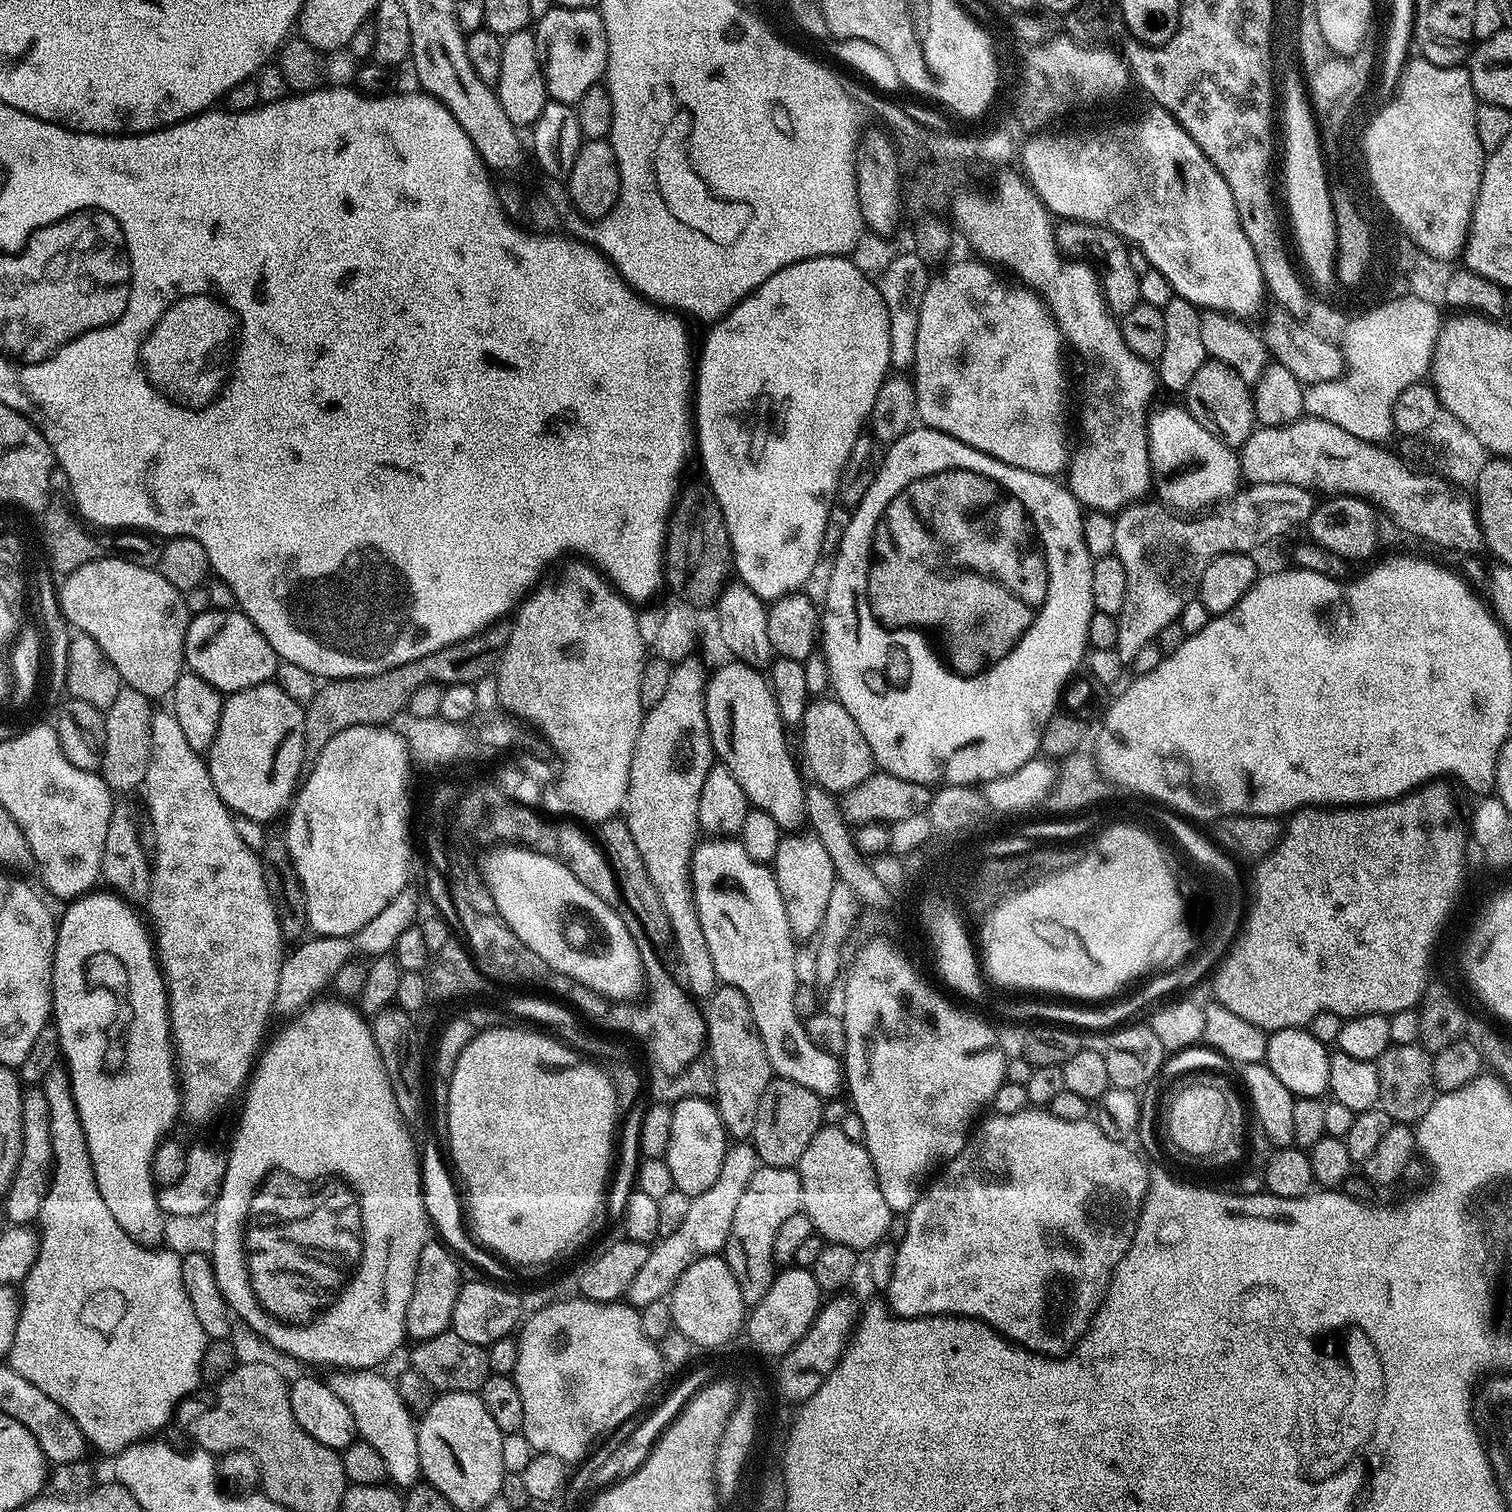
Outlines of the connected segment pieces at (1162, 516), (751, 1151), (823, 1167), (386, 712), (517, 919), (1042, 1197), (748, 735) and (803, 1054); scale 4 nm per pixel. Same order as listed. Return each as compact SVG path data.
M1248 484L1212 510L1217 512L1209 511L1195 518L1185 518L1159 503L1142 504L1144 502L1132 502L1127 508L1121 508L1115 513L1114 554L1126 570L1126 602L1122 602L1118 617L1118 642L1114 649L1121 661L1132 662L1143 647L1159 638L1166 626L1179 621L1182 606L1197 599L1202 574L1206 574L1206 566L1210 566L1214 558L1231 552L1255 553L1255 548L1286 535L1291 528L1296 528L1299 524L1300 527L1307 525L1318 503L1317 497L1312 496L1315 496L1313 489L1293 484Z
M736 1142L729 1147L722 1158L722 1170L718 1170L718 1178L710 1190L702 1190L702 1194L692 1197L690 1210L686 1214L682 1226L674 1230L674 1234L657 1239L649 1251L642 1270L628 1287L627 1303L640 1310L647 1310L659 1305L660 1299L671 1293L672 1287L682 1278L682 1274L691 1264L707 1256L723 1253L726 1238L730 1238L730 1225L734 1223L734 1209L737 1208L746 1186L750 1186L750 1178L754 1178L758 1161L756 1150L748 1142Z
M822 1126L810 1138L810 1146L806 1146L798 1165L802 1194L800 1203L802 1211L808 1215L813 1229L823 1236L829 1244L841 1244L857 1250L871 1250L889 1234L888 1227L894 1220L890 1206L886 1206L886 1198L882 1198L882 1190L878 1190L878 1182L874 1174L874 1166L867 1148L858 1142L850 1142L846 1134L842 1134L839 1126Z
M511 623L489 624L483 632L478 632L475 636L454 642L442 650L434 650L434 654L414 658L414 662L409 664L379 672L376 676L353 676L351 680L328 680L321 683L318 694L314 694L309 704L303 705L305 757L315 762L322 754L322 750L326 750L326 742L330 742L334 734L342 734L342 730L371 724L387 725L396 715L407 709L410 697L422 686L427 684L475 686L482 678L493 675L501 656L508 648L511 633Z
M496 846L478 864L484 884L493 896L496 915L521 939L522 943L538 954L553 973L569 976L609 1001L631 1001L643 987L643 968L638 946L632 933L626 930L624 916L615 907L607 905L602 898L578 882L562 860L548 857L523 846Z
M1031 1106L1018 1113L990 1116L984 1125L981 1123L971 1133L968 1143L961 1152L943 1165L939 1175L923 1189L916 1205L906 1213L908 1225L904 1228L904 1237L896 1244L893 1277L890 1278L892 1303L896 1305L897 1312L907 1313L911 1318L961 1316L979 1320L989 1328L995 1329L1005 1340L1021 1348L1027 1348L1029 1352L1037 1352L1039 1356L1049 1358L1063 1358L1088 1332L1096 1311L1108 1293L1118 1262L1122 1262L1126 1250L1130 1250L1140 1211L1148 1193L1150 1168L1139 1155L1136 1157L1128 1149L1127 1143L1110 1138L1091 1119L1082 1122L1064 1122L1051 1110Z
M731 663L722 665L713 676L711 673L707 677L704 690L704 713L710 726L715 759L726 765L734 778L738 778L738 786L742 786L751 807L768 812L782 830L799 829L806 820L805 784L800 779L798 761L796 762L788 749L788 740L784 737L786 720L780 715L780 708L776 705L776 696L772 693L769 677L761 669L752 668L749 664Z
M704 838L697 843L696 849L692 851L692 895L696 897L698 922L702 926L702 934L706 934L706 946L710 946L710 958L714 958L717 981L729 988L742 990L742 994L750 1006L750 1014L754 1018L758 1034L766 1046L766 1058L770 1058L773 1073L781 1080L798 1082L798 1086L806 1086L806 1090L814 1090L814 1094L818 1094L822 1098L835 1097L839 1093L836 1091L839 1088L841 1091L842 1085L845 1083L841 1061L837 1057L830 1055L826 1050L814 1046L814 1042L810 1042L805 1021L801 1020L794 1010L794 994L798 987L798 979L796 980L796 944L794 942L796 940L790 928L790 922L786 918L786 906L783 904L782 894L779 893L778 882L775 880L773 869L767 864L760 864L754 858L750 858L750 854L746 854L746 850L741 846L739 839Z

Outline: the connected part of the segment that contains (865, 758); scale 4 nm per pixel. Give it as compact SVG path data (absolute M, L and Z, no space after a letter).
M835 698L821 699L820 703L809 703L804 712L804 760L814 772L816 782L833 794L847 794L857 788L874 771L874 761L858 722L846 714L840 701Z

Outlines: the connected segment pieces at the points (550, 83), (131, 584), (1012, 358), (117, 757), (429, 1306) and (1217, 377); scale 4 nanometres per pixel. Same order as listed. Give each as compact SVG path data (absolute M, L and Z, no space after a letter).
M554 6L545 16L539 17L534 31L537 41L542 45L544 81L549 97L555 103L574 106L578 98L590 90L590 86L605 79L608 71L608 43L606 26L599 11L591 8L566 10Z
M118 558L96 560L96 566L86 565L86 570L78 569L65 575L62 583L68 587L68 608L63 617L69 625L78 622L77 633L94 638L94 642L102 642L102 654L110 652L112 656L120 654L120 650L134 646L134 640L162 640L168 646L176 648L180 640L180 632L188 629L190 613L184 601L184 593L177 591L156 568L143 568L134 562L126 562Z
M976 260L949 263L940 270L945 272L937 276L935 273L929 279L926 294L922 294L918 342L912 359L916 368L914 383L919 423L953 436L958 442L1018 470L1059 477L1059 472L1063 468L1065 471L1070 464L1068 372L1064 369L1066 341L1039 292L1019 283L1007 284L999 280L995 267Z
M122 686L118 690L118 698L114 698L114 706L104 712L106 742L99 773L113 793L132 794L128 792L134 791L135 788L137 791L144 783L150 762L150 722L154 711L152 704L153 701L146 694Z
M430 1238L426 1246L422 1246L422 1255L418 1257L418 1270L414 1278L414 1294L410 1294L410 1306L406 1310L406 1332L411 1339L413 1336L413 1341L434 1338L451 1329L454 1302L458 1302L462 1283L460 1266L461 1261L439 1239Z
M1209 359L1200 367L1198 374L1194 374L1194 382L1190 382L1186 390L1186 407L1188 413L1198 422L1198 426L1210 430L1210 434L1217 436L1222 443L1242 446L1252 437L1257 427L1253 395L1253 389L1235 370L1222 362Z

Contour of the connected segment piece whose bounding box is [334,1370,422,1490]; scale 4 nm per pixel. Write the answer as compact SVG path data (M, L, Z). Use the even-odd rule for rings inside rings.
M352 1370L347 1374L340 1374L334 1387L338 1398L342 1398L342 1402L346 1402L346 1410L350 1410L350 1414L354 1414L354 1426L358 1433L359 1439L370 1442L370 1446L374 1446L374 1450L378 1450L378 1454L382 1454L382 1462L386 1462L386 1474L388 1480L391 1481L397 1489L408 1490L413 1486L421 1483L420 1475L420 1459L418 1458L418 1438L416 1437L417 1421L412 1420L412 1412L408 1409L408 1404L403 1400L401 1389L395 1383L392 1384L381 1373L376 1370Z

